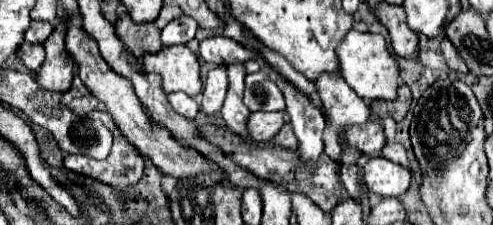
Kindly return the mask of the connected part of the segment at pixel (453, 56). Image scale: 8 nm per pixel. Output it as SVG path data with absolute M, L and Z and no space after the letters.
M442 39L440 47L442 47L442 55L444 55L444 59L446 59L446 63L448 63L450 69L454 69L458 73L468 73L468 67L466 67L464 59L460 57L460 53L456 51L456 47L448 39Z

